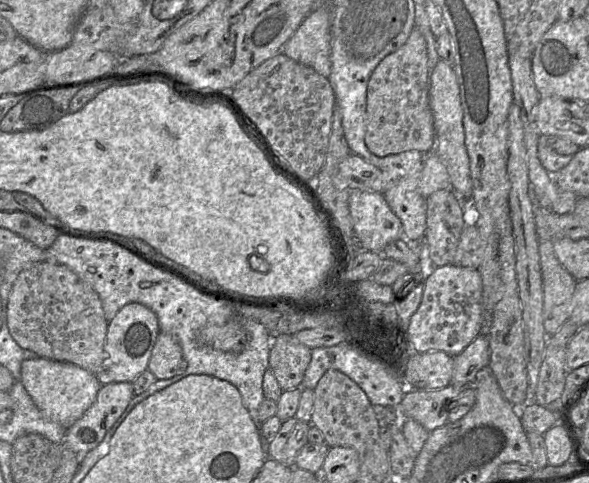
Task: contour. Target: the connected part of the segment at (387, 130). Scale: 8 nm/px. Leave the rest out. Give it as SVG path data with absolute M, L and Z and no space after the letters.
M413 28L406 43L387 55L372 72L367 85L367 123L364 141L378 157L409 150L429 153L434 144L433 116L429 105L429 77L426 42Z

